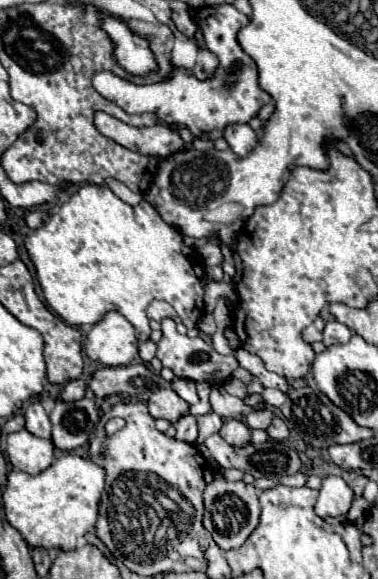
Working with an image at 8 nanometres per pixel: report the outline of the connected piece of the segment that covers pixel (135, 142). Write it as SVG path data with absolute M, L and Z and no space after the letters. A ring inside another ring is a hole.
M97 111L95 113L95 127L101 135L117 141L119 145L139 153L139 155L155 155L155 157L169 157L177 151L185 149L183 139L177 131L173 131L165 123L157 123L153 127L129 127L123 121Z

